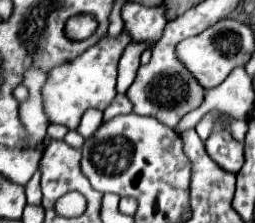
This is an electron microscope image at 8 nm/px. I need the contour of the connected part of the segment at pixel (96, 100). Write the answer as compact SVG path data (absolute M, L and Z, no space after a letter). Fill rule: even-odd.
M121 33L119 39L103 37L97 45L89 47L81 57L77 57L71 63L65 63L61 67L55 67L49 71L45 87L43 87L43 99L45 99L45 113L49 121L65 125L67 129L75 131L81 123L81 117L87 109L99 109L105 111L111 101L115 99L115 81L117 81L117 63L131 39L127 33Z

